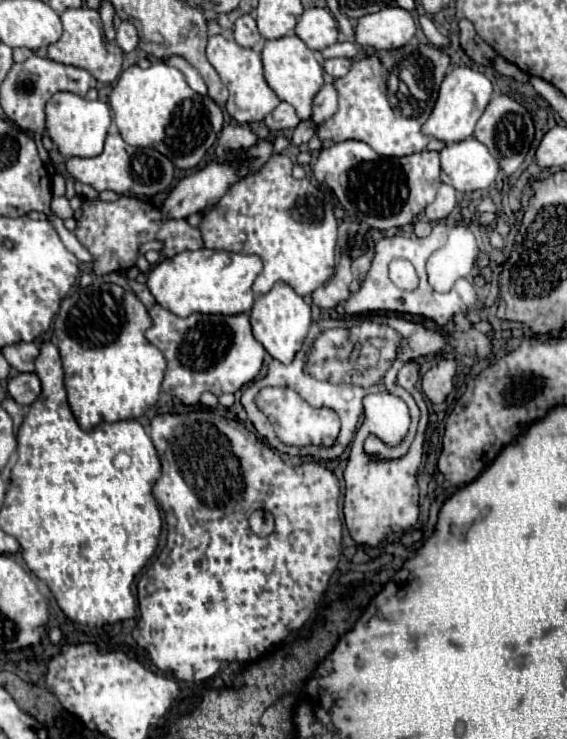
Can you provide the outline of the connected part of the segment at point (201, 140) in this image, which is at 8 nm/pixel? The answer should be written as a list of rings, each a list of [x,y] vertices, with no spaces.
[[[154,61],[148,69],[132,65],[122,71],[110,95],[114,123],[128,145],[154,147],[180,169],[196,167],[222,131],[222,109],[208,97],[198,95],[176,67]]]

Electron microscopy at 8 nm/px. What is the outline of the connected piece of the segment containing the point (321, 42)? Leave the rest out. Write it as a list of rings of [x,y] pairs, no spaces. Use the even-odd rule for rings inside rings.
[[[312,7],[302,13],[296,35],[314,51],[322,51],[338,41],[338,25],[328,9]]]

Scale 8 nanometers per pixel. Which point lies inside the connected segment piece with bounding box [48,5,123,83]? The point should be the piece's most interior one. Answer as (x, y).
(82, 44)

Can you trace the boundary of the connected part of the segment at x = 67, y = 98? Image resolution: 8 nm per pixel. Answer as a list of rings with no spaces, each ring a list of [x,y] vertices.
[[[56,93],[46,105],[48,135],[64,157],[96,157],[102,153],[110,123],[110,107],[98,99],[88,101],[76,93]]]

